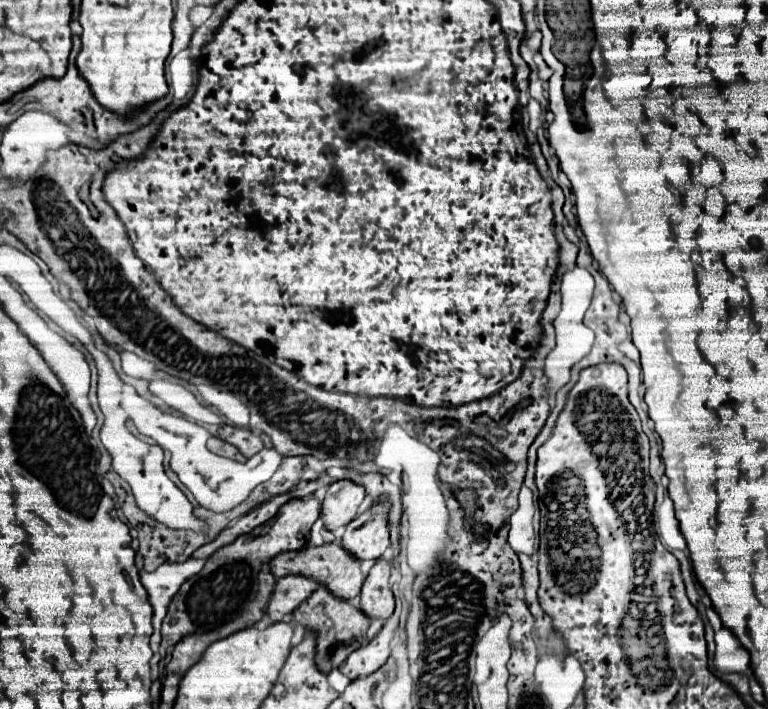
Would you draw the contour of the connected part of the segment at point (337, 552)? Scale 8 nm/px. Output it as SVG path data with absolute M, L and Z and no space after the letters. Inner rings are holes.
M324 544L324 546L308 546L304 550L298 552L282 552L276 558L272 558L270 562L270 572L276 578L282 576L306 576L312 578L314 582L322 584L328 588L328 592L340 600L354 600L360 594L360 588L364 584L364 576L360 572L360 562L356 558L352 558L350 554L344 552L344 548L336 546L336 544Z

